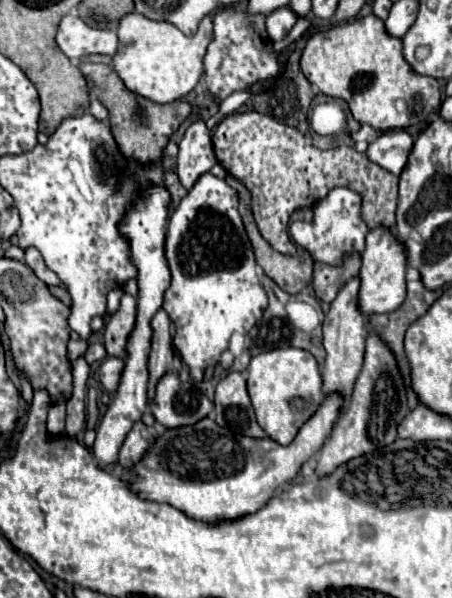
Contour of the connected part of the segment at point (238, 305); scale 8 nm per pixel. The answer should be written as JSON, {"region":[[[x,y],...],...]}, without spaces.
{"region":[[[204,173],[172,213],[164,255],[172,273],[164,309],[174,323],[172,345],[188,365],[190,377],[202,381],[206,367],[220,361],[232,333],[248,333],[268,307],[256,277],[252,245],[238,215],[238,193],[212,173]]]}

